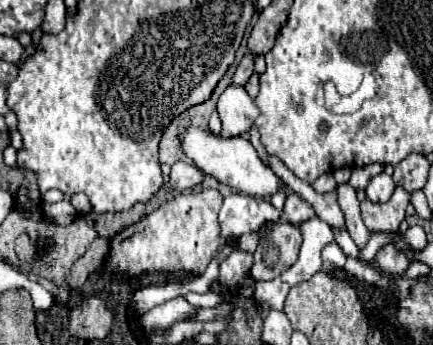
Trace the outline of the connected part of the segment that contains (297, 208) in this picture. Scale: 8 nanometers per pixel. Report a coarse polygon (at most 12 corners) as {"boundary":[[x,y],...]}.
{"boundary":[[294,193],[286,197],[276,223],[304,223],[314,209]]}

